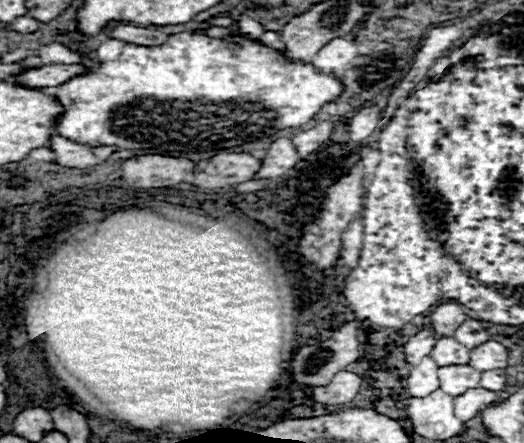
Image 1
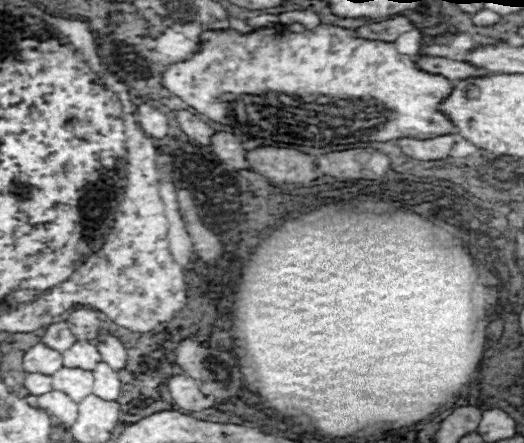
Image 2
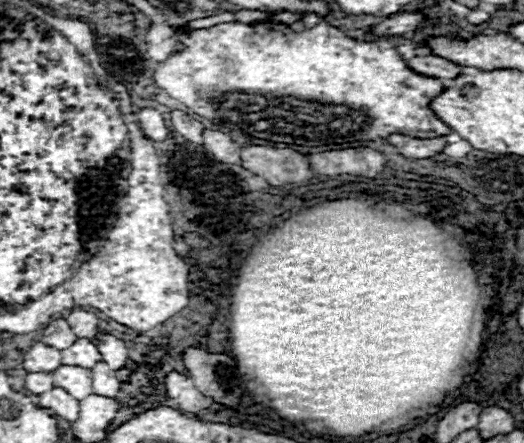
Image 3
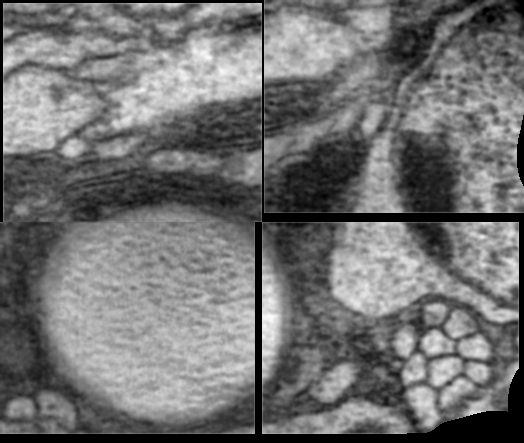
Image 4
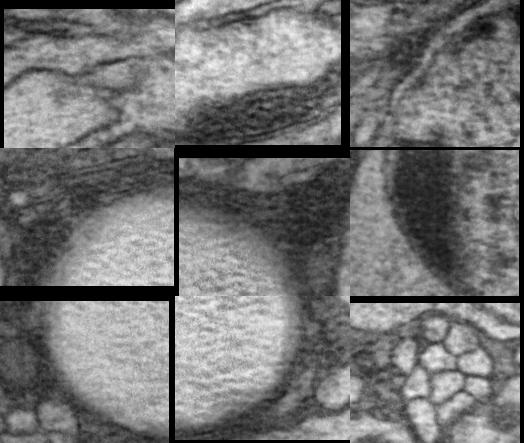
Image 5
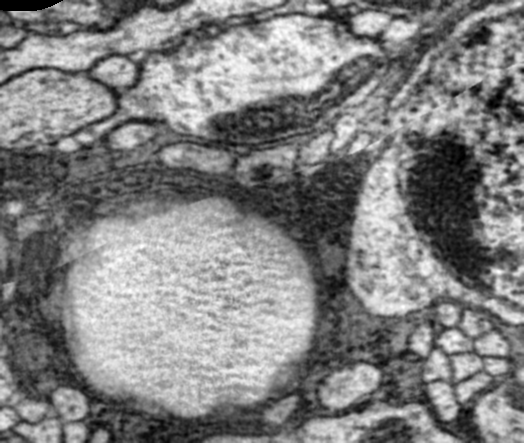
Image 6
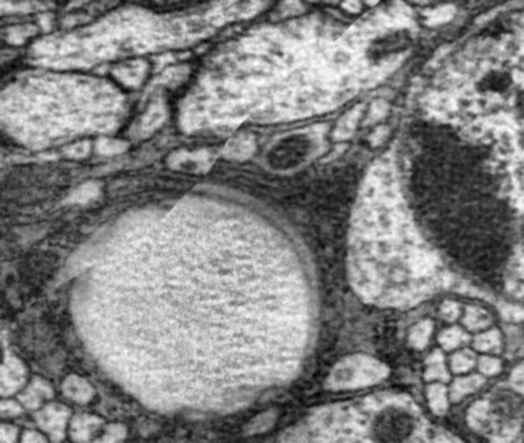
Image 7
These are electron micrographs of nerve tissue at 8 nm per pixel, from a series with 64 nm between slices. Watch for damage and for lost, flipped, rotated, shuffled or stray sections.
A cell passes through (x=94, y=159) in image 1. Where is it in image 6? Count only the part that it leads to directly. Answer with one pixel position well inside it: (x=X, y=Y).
(x=133, y=134)

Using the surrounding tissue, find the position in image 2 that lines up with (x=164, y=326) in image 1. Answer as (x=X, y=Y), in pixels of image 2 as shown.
(x=366, y=332)

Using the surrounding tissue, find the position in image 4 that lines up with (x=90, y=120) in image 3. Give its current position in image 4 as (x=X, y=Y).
(x=435, y=111)

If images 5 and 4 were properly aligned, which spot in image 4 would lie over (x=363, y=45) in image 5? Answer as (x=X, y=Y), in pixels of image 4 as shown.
(x=370, y=37)

